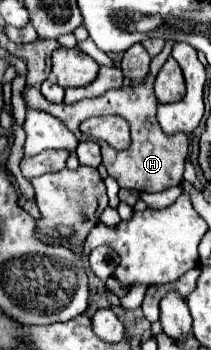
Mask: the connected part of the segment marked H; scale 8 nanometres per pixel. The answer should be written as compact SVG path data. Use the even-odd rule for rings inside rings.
M169 40L165 44L163 52L157 58L153 58L151 74L145 78L145 82L141 82L137 86L129 86L129 88L123 86L119 89L111 89L102 96L81 100L81 102L75 102L71 106L67 106L67 104L51 104L41 96L39 88L25 86L23 88L23 98L25 98L27 110L43 110L43 112L59 118L79 140L93 140L93 138L89 138L89 136L79 132L79 124L85 118L107 116L107 114L117 114L117 116L125 118L129 122L129 126L131 126L131 144L127 150L115 150L107 142L99 142L101 144L101 154L103 154L103 166L107 168L109 176L115 178L121 188L129 188L129 190L137 190L137 192L161 192L161 190L167 190L171 186L177 186L177 184L183 182L185 160L187 160L187 154L189 154L189 138L185 134L181 134L181 132L173 134L173 136L163 134L163 130L161 130L161 126L157 124L157 118L155 118L157 98L153 94L153 80L155 80L159 68L169 58L171 46L173 46L173 42Z

